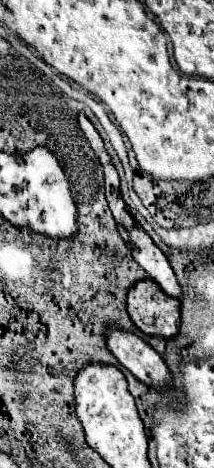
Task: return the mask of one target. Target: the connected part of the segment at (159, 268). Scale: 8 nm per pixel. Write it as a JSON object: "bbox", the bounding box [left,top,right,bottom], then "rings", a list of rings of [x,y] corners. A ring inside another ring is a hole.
{"bbox":[79,113,181,299],"rings":[[[79,113],[79,127],[83,129],[83,133],[85,133],[85,137],[87,137],[91,149],[95,151],[95,155],[99,157],[99,161],[101,161],[101,165],[103,165],[103,173],[105,173],[105,197],[107,197],[107,201],[109,201],[109,207],[111,207],[111,211],[113,211],[113,217],[115,217],[115,221],[117,221],[117,229],[119,229],[119,233],[121,233],[121,237],[123,237],[123,241],[125,241],[127,247],[131,249],[135,261],[147,271],[149,279],[153,279],[167,295],[171,295],[171,297],[175,297],[175,299],[181,299],[181,285],[179,285],[179,281],[177,281],[177,277],[175,277],[175,273],[173,273],[173,269],[171,269],[167,257],[165,257],[163,251],[151,241],[151,237],[143,231],[143,227],[133,219],[133,215],[129,213],[129,209],[127,209],[127,205],[125,205],[125,201],[123,201],[123,197],[121,197],[121,193],[119,193],[119,175],[117,175],[117,169],[115,169],[113,163],[111,163],[109,153],[105,151],[105,145],[103,145],[101,135],[97,133],[97,129],[93,127],[93,123],[91,123],[83,113]]]}

